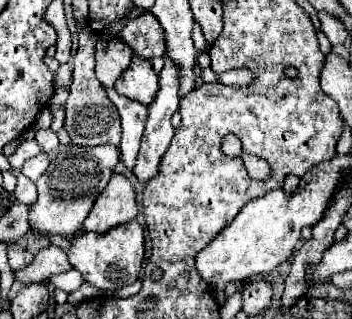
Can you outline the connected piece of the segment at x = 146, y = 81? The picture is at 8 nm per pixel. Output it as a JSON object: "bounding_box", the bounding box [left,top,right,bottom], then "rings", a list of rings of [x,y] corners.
{"bounding_box":[114,56,158,104],"rings":[[[132,56],[132,62],[116,80],[114,88],[130,100],[150,104],[150,100],[154,100],[154,92],[158,92],[158,74],[154,72],[150,60]]]}

